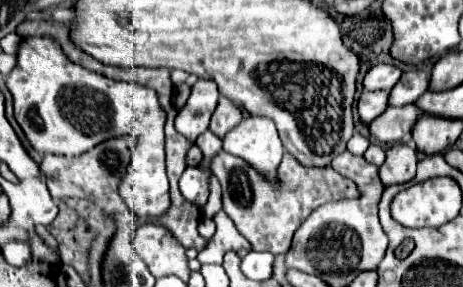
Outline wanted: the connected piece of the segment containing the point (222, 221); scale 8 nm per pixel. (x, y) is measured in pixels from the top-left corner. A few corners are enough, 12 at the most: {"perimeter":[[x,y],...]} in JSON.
{"perimeter":[[223,210],[217,230],[197,256],[201,264],[221,264],[229,250],[253,248]]}

